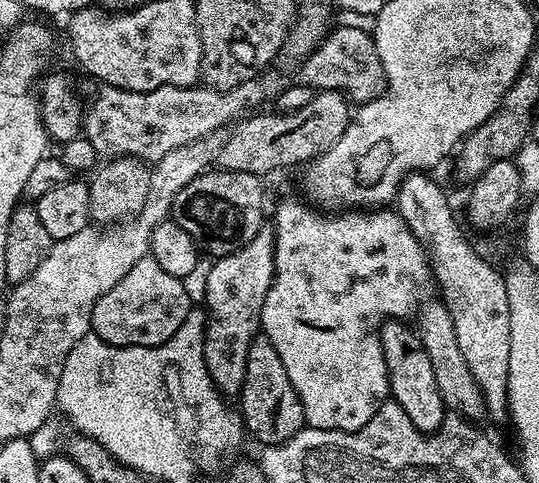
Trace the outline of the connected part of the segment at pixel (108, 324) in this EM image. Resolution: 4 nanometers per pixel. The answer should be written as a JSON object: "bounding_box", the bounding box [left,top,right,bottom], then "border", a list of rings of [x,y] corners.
{"bounding_box":[92,255,190,348],"border":[[[152,255],[142,257],[98,302],[92,311],[92,332],[101,336],[115,348],[130,346],[150,346],[157,348],[166,342],[186,322],[190,311],[188,292],[184,289],[185,281],[174,274],[166,274]]]}

